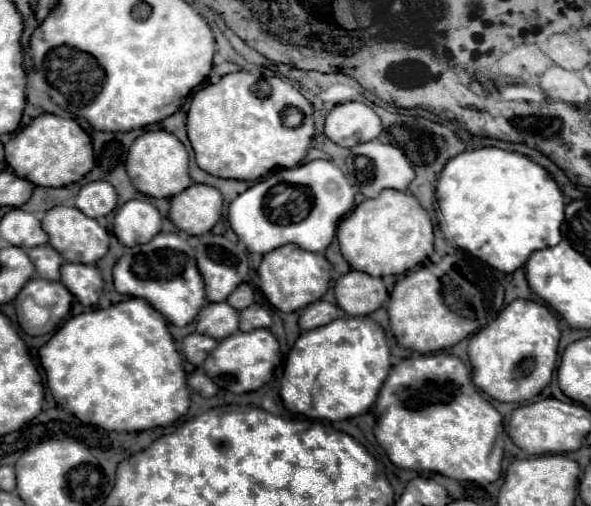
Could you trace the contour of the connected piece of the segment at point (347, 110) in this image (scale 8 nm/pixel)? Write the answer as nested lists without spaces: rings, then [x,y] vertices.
[[[341,103],[325,119],[325,135],[341,145],[353,147],[375,139],[383,131],[381,119],[365,103]]]

